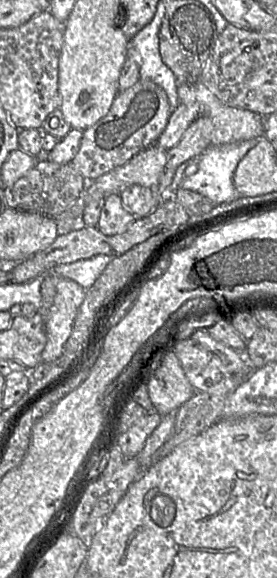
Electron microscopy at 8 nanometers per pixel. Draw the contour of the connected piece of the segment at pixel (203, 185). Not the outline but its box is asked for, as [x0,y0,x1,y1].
[180,140,259,205]

